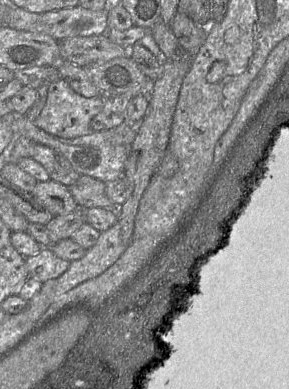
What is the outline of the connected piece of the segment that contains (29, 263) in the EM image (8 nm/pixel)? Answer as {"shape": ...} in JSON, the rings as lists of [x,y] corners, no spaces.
{"shape":[[[43,247],[38,253],[25,257],[28,277],[42,283],[60,276],[67,270],[69,264],[69,261],[55,255],[50,247]]]}

